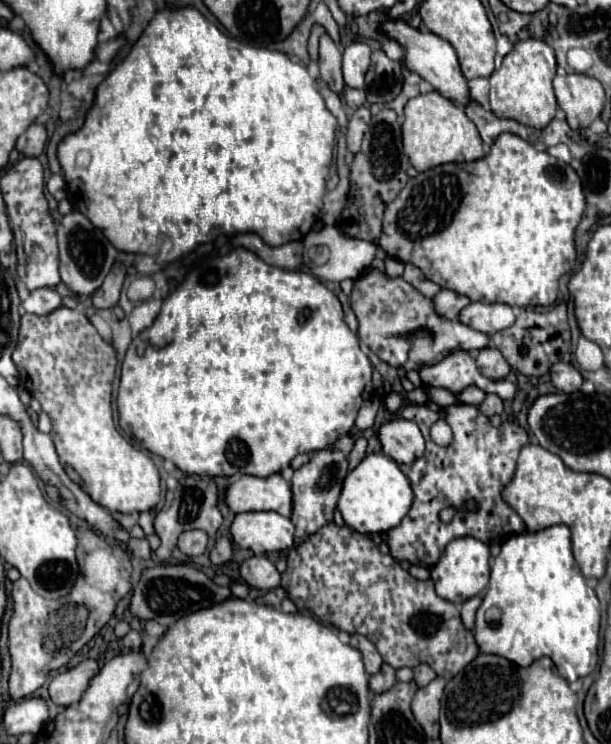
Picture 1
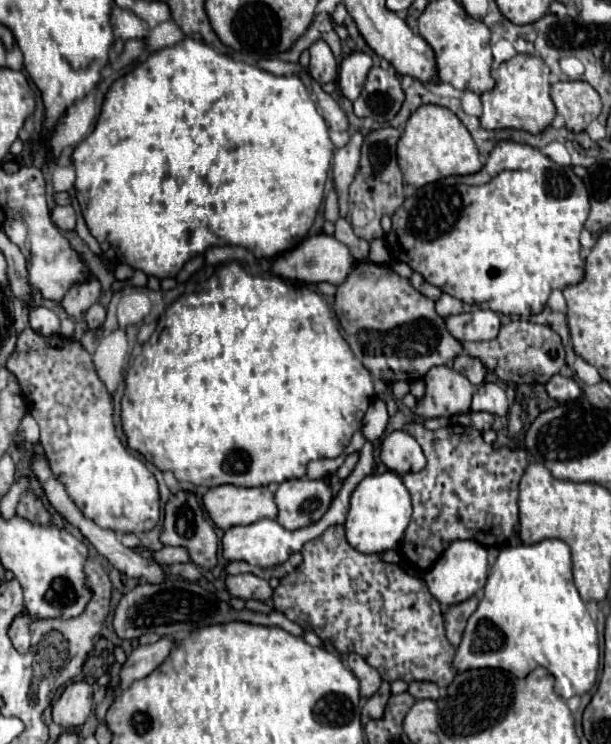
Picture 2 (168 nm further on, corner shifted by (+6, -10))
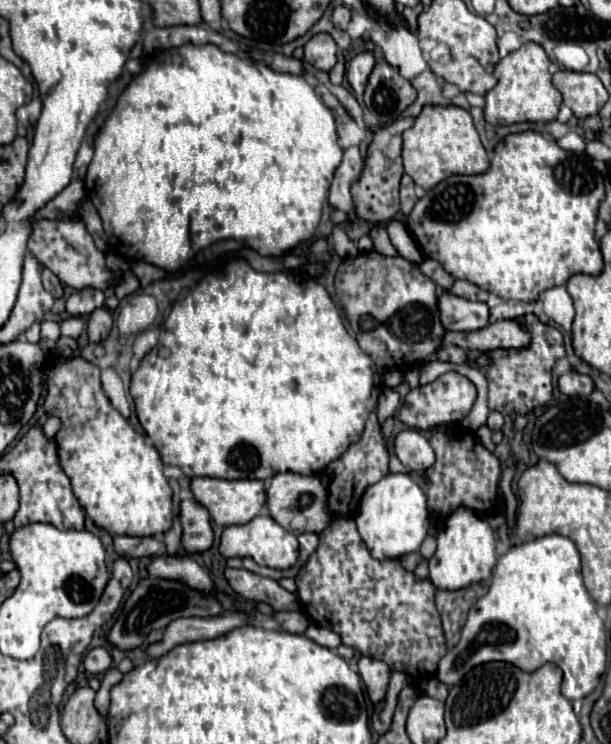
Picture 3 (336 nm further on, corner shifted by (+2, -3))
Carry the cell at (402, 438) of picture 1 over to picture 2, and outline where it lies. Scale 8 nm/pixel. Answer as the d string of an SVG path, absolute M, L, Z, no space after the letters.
M392 431L382 441L382 463L394 473L416 473L426 467L426 457L412 435L406 431Z

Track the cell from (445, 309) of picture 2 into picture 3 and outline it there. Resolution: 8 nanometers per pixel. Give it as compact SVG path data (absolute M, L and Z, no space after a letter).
M456 280L448 292L454 296L460 296L460 298L466 298L466 300L478 300L480 288L476 288L474 284L470 284L466 280Z

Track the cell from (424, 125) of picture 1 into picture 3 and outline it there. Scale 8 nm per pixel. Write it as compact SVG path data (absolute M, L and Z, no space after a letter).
M424 106L414 126L404 132L404 172L424 190L452 174L482 174L488 170L488 156L472 124L472 116L458 106Z

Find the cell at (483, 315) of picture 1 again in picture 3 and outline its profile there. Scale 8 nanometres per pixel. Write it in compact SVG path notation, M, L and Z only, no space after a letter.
M444 292L438 300L438 308L446 330L474 332L488 326L490 308L484 302L460 300L458 296L448 296L448 292Z

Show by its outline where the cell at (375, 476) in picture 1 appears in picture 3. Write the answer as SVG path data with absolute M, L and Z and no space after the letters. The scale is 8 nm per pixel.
M388 474L380 482L368 486L360 498L356 514L358 534L366 542L370 554L378 560L416 552L426 538L428 522L430 512L426 506L426 494L408 474Z

